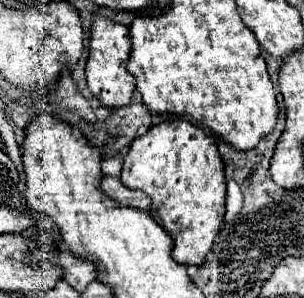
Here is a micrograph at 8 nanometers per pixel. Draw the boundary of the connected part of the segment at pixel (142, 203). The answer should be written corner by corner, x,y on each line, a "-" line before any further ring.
112,176
102,178
102,190
112,200
116,200
116,202
120,202
124,206
132,206
132,208
140,208
140,210
150,210
150,198
146,198
146,194
142,194
138,190
126,188
120,178
112,178

